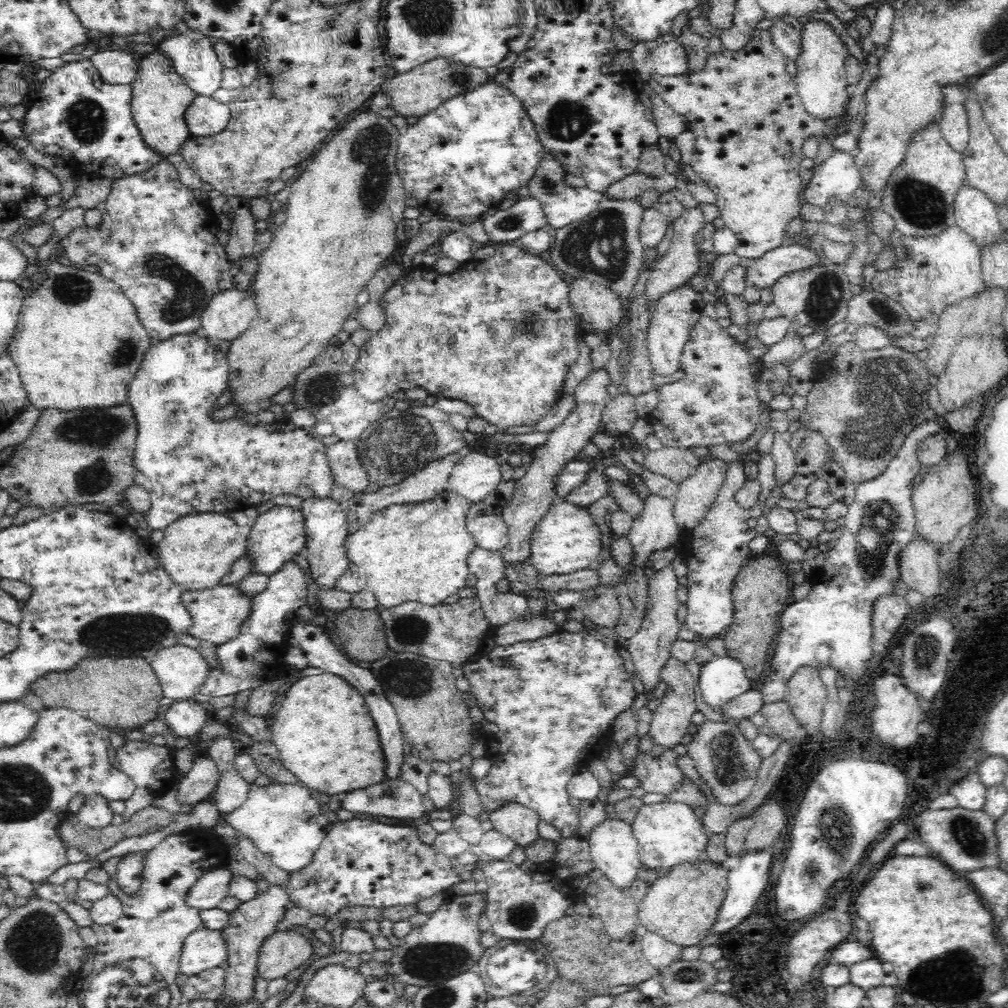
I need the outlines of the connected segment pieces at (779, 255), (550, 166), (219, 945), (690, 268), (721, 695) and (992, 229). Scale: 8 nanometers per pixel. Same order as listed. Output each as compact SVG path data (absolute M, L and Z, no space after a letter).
M785 243L766 252L760 258L749 261L746 268L746 283L754 284L760 290L771 287L781 276L806 270L814 264L828 262L814 249L798 243Z
M545 154L539 166L536 167L535 173L527 182L529 188L529 197L539 200L546 221L553 229L565 228L568 224L587 218L590 213L594 212L599 207L601 200L604 198L604 193L596 192L586 188L576 188L564 183L564 176L567 174L562 164L555 160L549 154Z
M206 927L186 936L180 956L179 972L188 976L216 968L228 960L226 937L222 931Z
M698 206L685 209L682 216L673 220L674 236L672 236L670 242L671 245L657 262L656 269L650 270L650 276L646 282L644 290L646 304L659 299L666 292L670 292L670 290L685 284L686 281L690 280L691 276L694 276L694 273L699 272L700 260L694 237L706 227L706 224L704 213Z
M714 655L700 665L697 684L704 702L714 711L718 711L728 705L730 700L749 691L750 682L741 661L728 655Z
M967 184L956 192L956 224L981 248L994 244L1007 232L996 215L996 207L982 191Z

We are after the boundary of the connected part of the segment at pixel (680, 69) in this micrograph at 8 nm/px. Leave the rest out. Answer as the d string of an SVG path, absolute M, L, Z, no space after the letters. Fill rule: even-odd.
M678 41L660 43L651 50L654 71L660 76L678 76L689 71L686 49Z

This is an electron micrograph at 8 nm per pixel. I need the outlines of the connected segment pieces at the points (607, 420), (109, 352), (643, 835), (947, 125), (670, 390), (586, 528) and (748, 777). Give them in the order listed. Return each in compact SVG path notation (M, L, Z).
M628 392L610 397L606 408L602 410L603 425L609 432L616 430L629 433L639 418L636 409L636 397Z
M49 259L44 263L44 267L47 270L47 275L43 278L40 287L23 300L18 324L16 324L14 336L10 338L8 348L12 361L14 361L20 371L22 386L27 392L27 402L42 411L46 409L58 409L68 412L70 410L77 410L78 408L108 408L126 403L126 400L128 400L128 384L134 378L140 362L144 360L146 350L154 342L140 322L134 305L126 298L122 289L113 280L102 276L95 269L66 266L62 265L59 260L49 261Z
M664 800L654 804L643 803L631 827L638 841L641 866L648 870L657 870L659 874L668 872L680 862L702 861L701 853L707 850L709 834L694 809L682 802Z
M950 104L944 110L940 120L940 129L944 140L951 148L962 153L966 151L970 140L969 117L964 104Z
M702 314L690 330L682 350L681 368L686 375L659 386L659 403L647 416L653 435L664 447L692 449L744 442L758 428L760 400L756 382L764 370L744 345L738 342L716 320Z
M559 500L549 506L546 514L535 526L531 540L530 563L543 577L573 574L594 567L602 549L602 532L587 507Z
M706 720L697 732L686 740L687 755L695 763L696 770L720 804L732 806L746 800L756 784L762 757L754 750L752 741L740 733L738 725Z

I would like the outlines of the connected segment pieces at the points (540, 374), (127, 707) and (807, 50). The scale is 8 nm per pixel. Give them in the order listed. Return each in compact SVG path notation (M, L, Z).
M510 243L495 244L495 253L486 260L479 261L472 258L470 261L458 267L456 272L445 275L440 274L434 268L427 266L413 267L412 270L397 280L386 289L386 292L379 298L379 303L386 313L386 324L372 333L364 346L360 347L357 364L354 364L355 387L362 398L368 402L378 402L386 396L392 396L398 390L408 390L414 386L420 386L427 390L430 395L439 398L451 398L454 400L464 400L473 406L475 412L489 424L494 424L500 431L505 431L512 426L532 426L538 424L547 412L558 402L563 393L564 380L570 371L570 367L576 363L579 352L577 340L580 337L579 325L576 323L576 313L570 306L568 298L569 283L559 270L552 264L544 261L538 255L530 254L522 248L518 248Z
M92 656L78 662L76 668L64 670L64 672L48 672L34 680L30 684L33 695L42 700L43 708L68 708L82 716L93 720L96 724L115 728L132 728L153 721L155 718L161 718L163 708L160 706L160 700L164 697L160 681L152 665L145 658L128 658L124 656Z
M811 19L803 26L800 39L802 39L802 52L796 58L795 82L804 111L820 121L844 115L851 93L851 87L845 75L845 62L849 55L846 45L832 31L828 23L815 19Z

